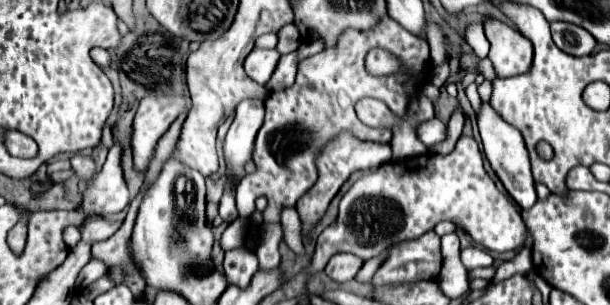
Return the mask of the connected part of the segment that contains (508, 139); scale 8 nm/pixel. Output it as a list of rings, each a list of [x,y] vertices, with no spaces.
[[[482,101],[480,103],[480,109],[476,113],[478,117],[478,129],[480,129],[480,135],[482,135],[482,145],[484,145],[484,153],[494,169],[494,173],[498,175],[498,179],[502,181],[504,189],[508,191],[508,195],[522,207],[522,209],[530,209],[538,197],[536,197],[536,189],[534,189],[534,179],[532,179],[532,173],[530,173],[530,161],[528,161],[528,151],[526,151],[526,145],[524,145],[524,139],[522,139],[522,133],[506,123],[496,111],[494,107],[488,103],[488,101]]]

